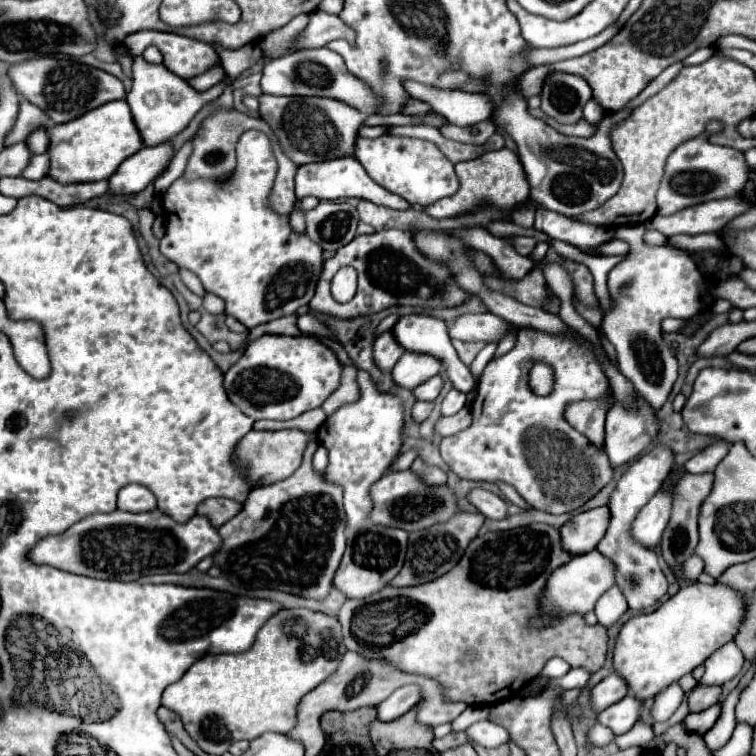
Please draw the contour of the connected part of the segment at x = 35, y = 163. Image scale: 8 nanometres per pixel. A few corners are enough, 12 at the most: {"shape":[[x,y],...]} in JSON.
{"shape":[[48,154],[32,156],[22,176],[40,180],[50,170]]}

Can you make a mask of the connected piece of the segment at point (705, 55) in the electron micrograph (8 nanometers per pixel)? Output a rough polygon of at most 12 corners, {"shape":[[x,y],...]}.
{"shape":[[712,47],[699,48],[683,60],[686,66],[703,63],[712,56]]}

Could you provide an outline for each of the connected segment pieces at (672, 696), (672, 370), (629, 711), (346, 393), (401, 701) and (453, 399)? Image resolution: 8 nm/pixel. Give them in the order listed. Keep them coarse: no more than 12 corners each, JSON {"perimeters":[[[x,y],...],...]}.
{"perimeters":[[[678,684],[662,690],[652,706],[654,722],[666,722],[682,704]],[[615,229],[602,332],[636,392],[662,408],[678,378],[664,318],[712,309],[692,256]],[[624,696],[598,722],[620,736],[636,724],[642,702]],[[344,366],[340,388],[322,404],[336,412],[358,400],[356,368]],[[416,684],[398,688],[376,706],[378,720],[390,722],[420,702]],[[456,388],[446,394],[440,410],[452,416],[466,406],[466,394]]]}

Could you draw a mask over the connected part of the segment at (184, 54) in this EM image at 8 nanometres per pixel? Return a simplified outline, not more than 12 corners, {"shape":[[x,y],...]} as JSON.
{"shape":[[132,32],[132,56],[156,46],[184,80],[220,62],[210,44],[170,32]]}

